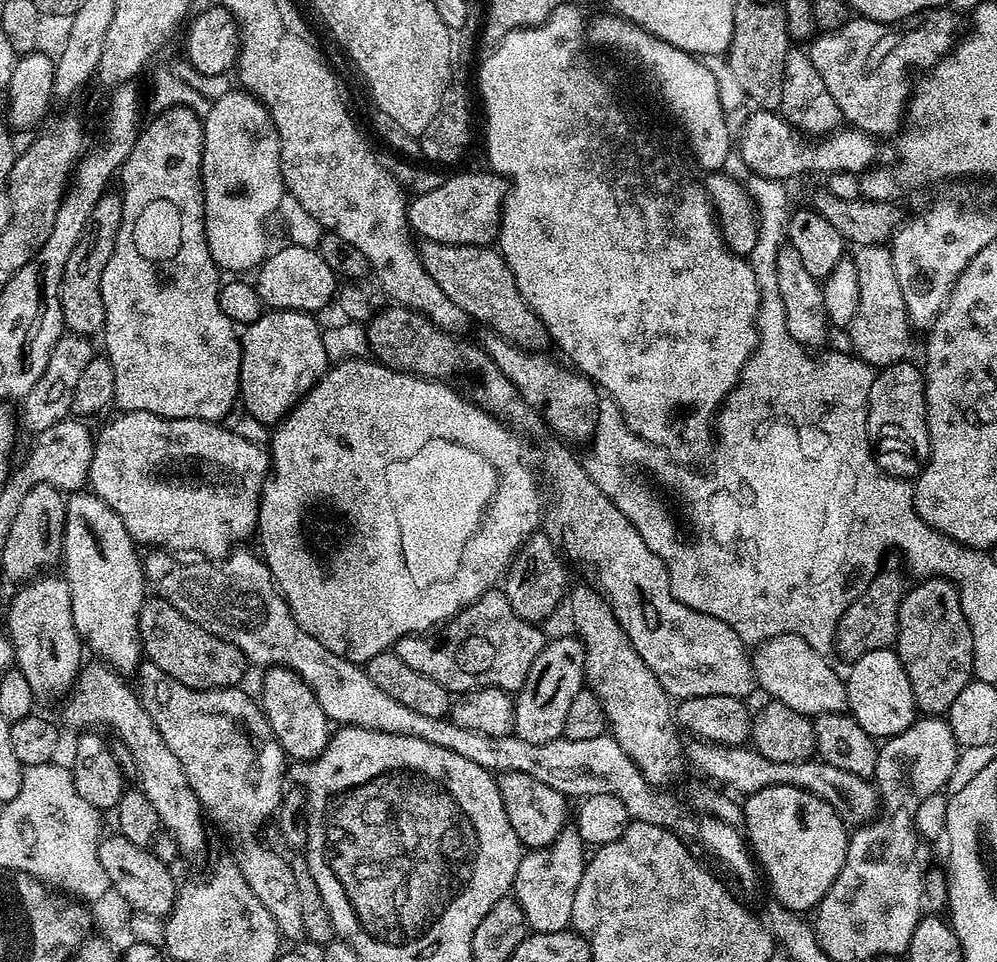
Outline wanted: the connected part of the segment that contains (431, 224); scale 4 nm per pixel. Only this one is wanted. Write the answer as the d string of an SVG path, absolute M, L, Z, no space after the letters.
M491 170L449 175L438 190L421 192L411 201L408 210L411 231L417 237L439 244L491 245L500 235L504 201L509 191L505 177Z

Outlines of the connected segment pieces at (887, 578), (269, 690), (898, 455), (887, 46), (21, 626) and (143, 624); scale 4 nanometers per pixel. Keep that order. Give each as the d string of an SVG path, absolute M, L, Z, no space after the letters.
M884 570L872 579L867 590L842 614L836 627L834 648L837 653L840 651L840 656L845 662L862 658L862 654L870 654L870 650L882 650L895 645L898 610L905 595L906 584L900 581L896 572Z
M272 666L264 676L264 689L259 699L262 701L264 716L272 727L272 733L280 744L285 757L310 762L319 756L330 739L330 721L319 696L303 677L287 666Z
M909 362L892 364L877 371L868 395L868 442L881 472L915 478L932 455L928 433L928 403L924 397L924 374Z
M947 7L929 11L916 22L921 24L913 28L881 24L879 20L867 18L852 18L837 32L825 32L811 41L812 48L809 47L807 53L814 62L814 70L818 70L822 82L826 82L830 98L838 102L841 117L847 123L849 120L853 129L866 132L873 138L897 131L910 90L904 82L908 68L927 69L941 56L947 55L953 45L956 16L948 11Z
M48 574L25 583L8 608L8 636L16 647L15 667L26 674L33 701L52 704L73 691L80 675L82 641L74 626L72 592L67 579Z
M166 598L145 599L140 607L140 643L143 655L151 664L182 682L182 686L230 688L239 685L244 671L250 668L243 650L236 643L183 616Z

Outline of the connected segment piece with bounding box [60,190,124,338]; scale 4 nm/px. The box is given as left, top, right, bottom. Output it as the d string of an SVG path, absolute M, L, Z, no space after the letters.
M105 190L94 202L92 208L87 209L88 221L84 229L79 229L74 250L70 250L70 258L66 258L66 270L62 270L60 283L60 305L64 315L64 326L69 333L77 333L84 337L95 337L104 326L104 303L102 302L102 270L106 270L106 262L110 262L110 254L114 254L114 246L118 238L118 230L122 226L122 206L124 197L119 191Z

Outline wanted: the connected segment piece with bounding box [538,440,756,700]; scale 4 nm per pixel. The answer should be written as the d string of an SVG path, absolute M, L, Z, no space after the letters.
M556 441L552 443L549 448L544 448L540 452L538 462L546 470L549 475L549 480L555 484L554 486L554 520L557 526L560 528L560 534L562 536L562 542L567 552L578 560L587 559L598 570L600 576L600 582L602 584L601 589L605 594L608 603L611 606L612 613L615 614L617 622L622 626L626 635L630 638L631 644L635 650L638 651L639 657L642 658L655 675L659 678L660 684L663 685L665 691L671 697L677 698L690 698L690 700L699 699L702 696L730 696L745 699L747 695L753 690L755 691L756 683L753 675L750 673L750 660L746 658L742 646L737 642L736 638L739 632L733 625L722 622L721 619L714 618L713 615L708 615L705 612L696 611L693 608L678 602L677 599L671 594L669 588L669 572L665 568L665 564L661 562L659 553L650 550L646 546L646 542L643 541L642 536L638 534L637 528L632 526L631 522L626 522L624 516L618 514L618 508L610 506L609 502L606 502L600 492L594 488L591 484L591 480L588 480L584 474L582 474L581 466L578 462L575 453L572 451L563 441Z

